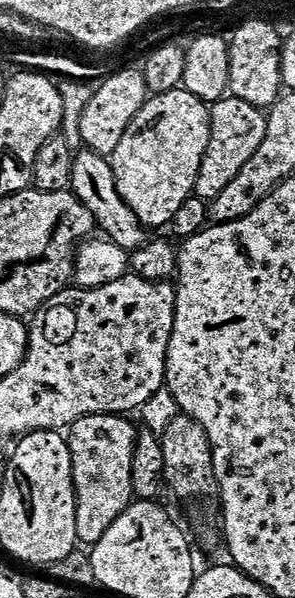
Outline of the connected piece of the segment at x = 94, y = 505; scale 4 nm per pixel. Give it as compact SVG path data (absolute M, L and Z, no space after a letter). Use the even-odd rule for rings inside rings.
M123 414L87 415L67 432L76 487L77 537L81 544L94 545L106 537L106 529L132 506L131 465L134 461L138 427Z

